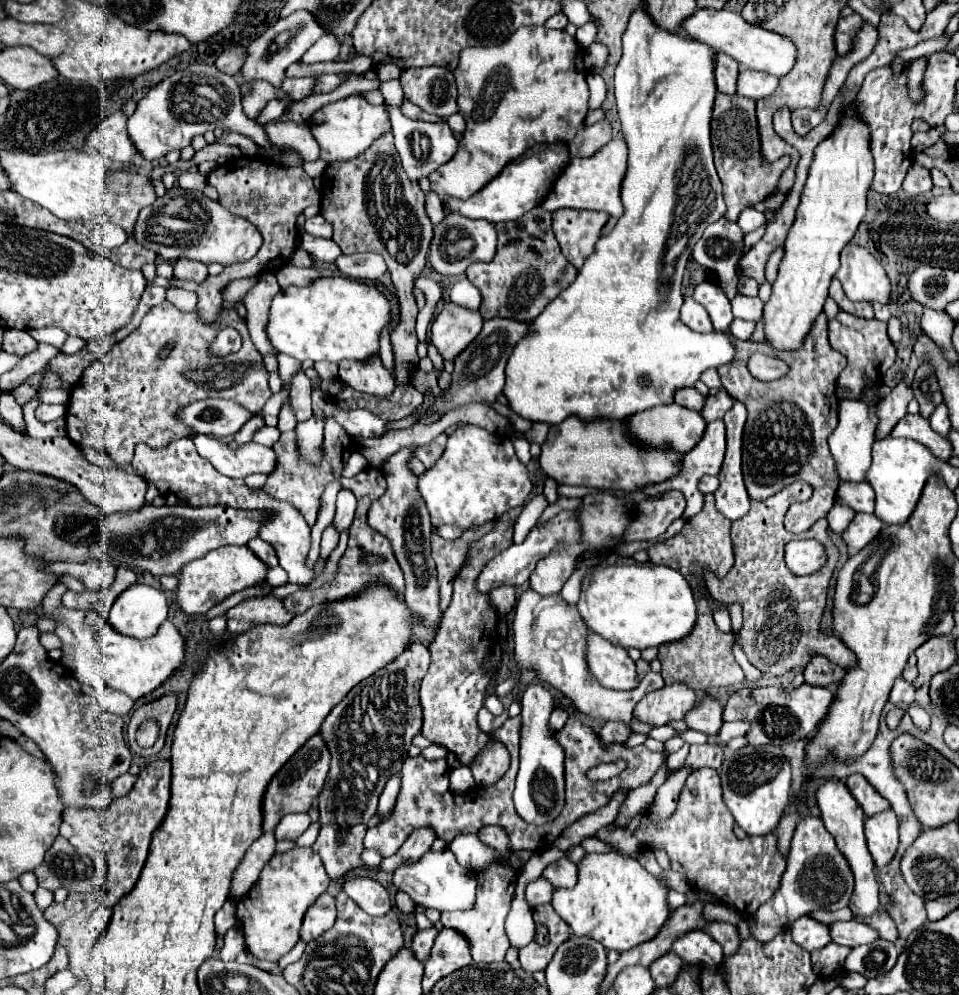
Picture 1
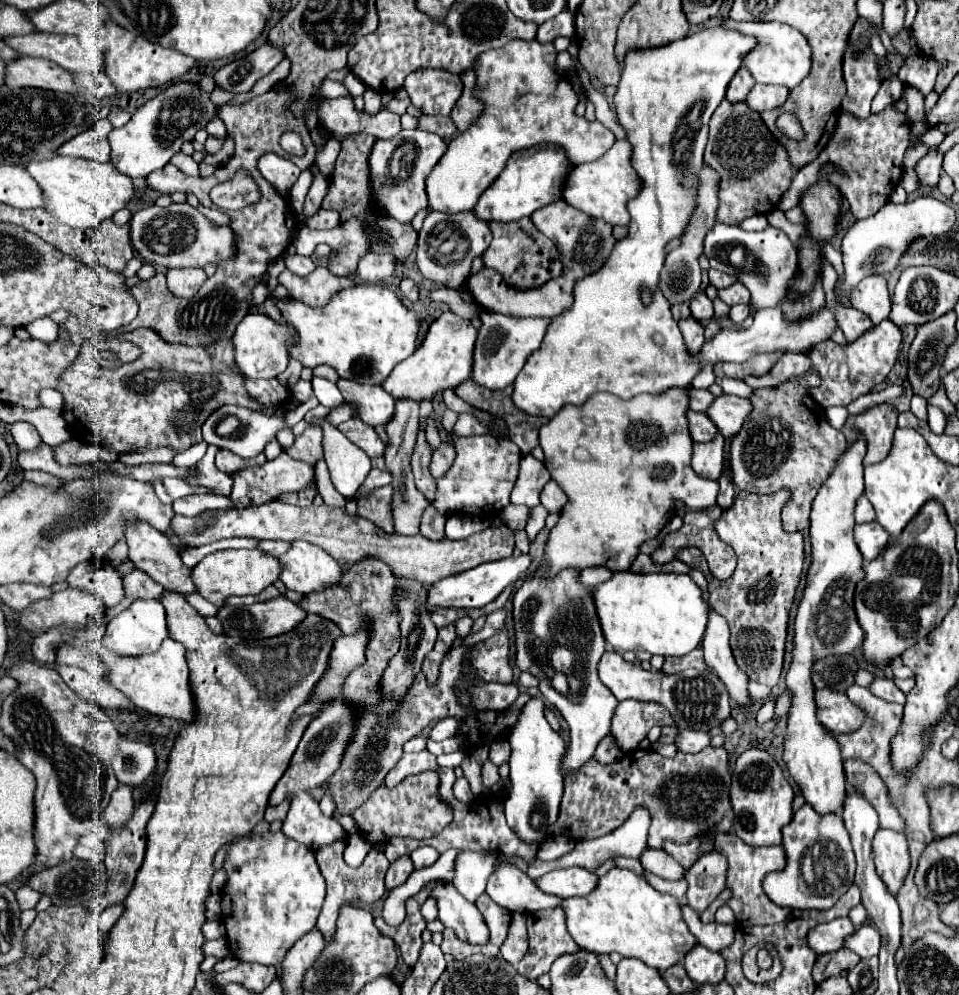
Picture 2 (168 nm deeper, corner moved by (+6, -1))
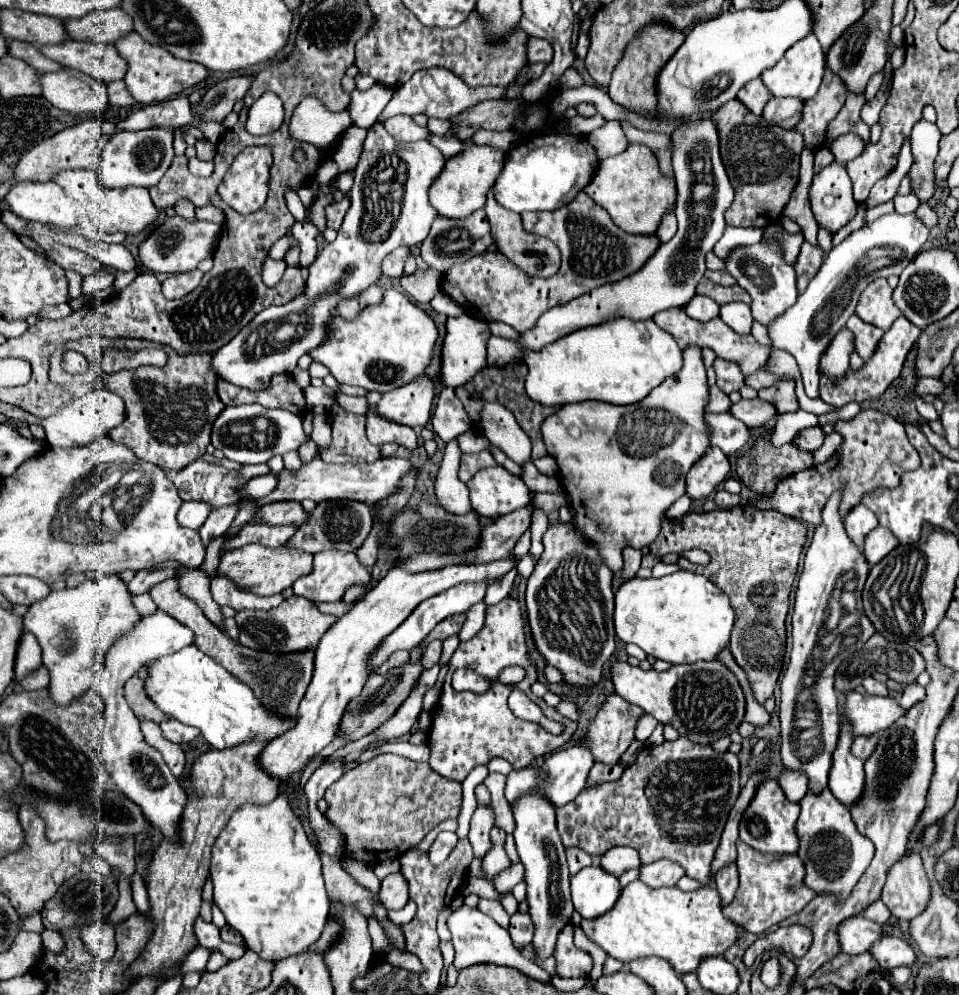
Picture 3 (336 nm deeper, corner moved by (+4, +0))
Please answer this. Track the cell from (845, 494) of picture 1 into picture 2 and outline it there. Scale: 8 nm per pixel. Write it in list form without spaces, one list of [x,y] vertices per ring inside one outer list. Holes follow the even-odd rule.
[[[861,495],[859,501],[857,501],[857,507],[855,507],[855,521],[857,523],[869,523],[873,519],[875,519],[873,505],[869,503],[869,499],[865,495]]]

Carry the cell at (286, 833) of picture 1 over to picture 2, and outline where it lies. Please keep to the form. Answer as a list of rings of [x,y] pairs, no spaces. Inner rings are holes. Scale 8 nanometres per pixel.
[[[299,793],[291,801],[281,831],[289,839],[299,841],[313,851],[319,849],[321,845],[341,839],[343,835],[343,827],[337,823],[337,819],[323,817],[319,803],[309,793]]]

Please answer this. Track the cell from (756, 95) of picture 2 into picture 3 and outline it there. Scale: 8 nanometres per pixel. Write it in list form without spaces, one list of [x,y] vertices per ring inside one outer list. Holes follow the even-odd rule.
[[[771,98],[771,104],[763,110],[763,118],[769,120],[771,124],[777,124],[785,130],[793,130],[803,116],[803,102],[795,98]]]

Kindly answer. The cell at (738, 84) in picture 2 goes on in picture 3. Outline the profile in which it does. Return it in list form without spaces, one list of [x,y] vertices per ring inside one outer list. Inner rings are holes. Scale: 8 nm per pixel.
[[[751,80],[751,84],[743,86],[737,94],[737,98],[755,114],[761,116],[765,104],[771,100],[771,92],[767,90],[767,86],[761,80]]]

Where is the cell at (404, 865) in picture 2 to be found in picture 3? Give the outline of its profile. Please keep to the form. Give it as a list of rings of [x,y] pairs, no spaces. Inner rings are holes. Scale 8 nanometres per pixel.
[[[389,874],[379,888],[379,900],[387,910],[401,910],[409,896],[407,896],[407,882],[403,880],[403,876],[397,874]]]

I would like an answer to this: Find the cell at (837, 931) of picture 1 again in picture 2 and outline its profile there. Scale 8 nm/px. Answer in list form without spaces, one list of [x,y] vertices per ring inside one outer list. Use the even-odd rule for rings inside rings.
[[[865,923],[857,927],[849,937],[845,937],[843,947],[855,951],[859,957],[873,957],[879,953],[879,947],[881,947],[879,931],[871,923]]]

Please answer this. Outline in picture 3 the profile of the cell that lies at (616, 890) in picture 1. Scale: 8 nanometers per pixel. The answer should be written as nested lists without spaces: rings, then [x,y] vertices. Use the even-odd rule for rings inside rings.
[[[641,880],[623,888],[619,904],[599,920],[583,920],[581,928],[609,956],[629,964],[639,958],[659,956],[673,964],[679,974],[695,972],[703,958],[723,956],[739,940],[741,928],[723,914],[721,896],[715,888],[701,886],[693,892],[679,888],[651,888]]]

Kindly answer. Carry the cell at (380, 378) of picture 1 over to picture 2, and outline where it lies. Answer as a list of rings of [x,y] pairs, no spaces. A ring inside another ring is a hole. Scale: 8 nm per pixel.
[[[339,379],[339,391],[343,393],[345,401],[357,405],[359,419],[371,427],[385,425],[389,417],[393,417],[393,397],[381,385],[365,385],[353,379]]]

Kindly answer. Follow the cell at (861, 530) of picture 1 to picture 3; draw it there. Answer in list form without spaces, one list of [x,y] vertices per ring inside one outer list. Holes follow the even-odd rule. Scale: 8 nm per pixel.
[[[877,526],[865,540],[865,560],[869,564],[877,564],[881,558],[885,558],[893,548],[899,546],[899,540],[893,536],[893,532],[889,532],[883,526]]]

